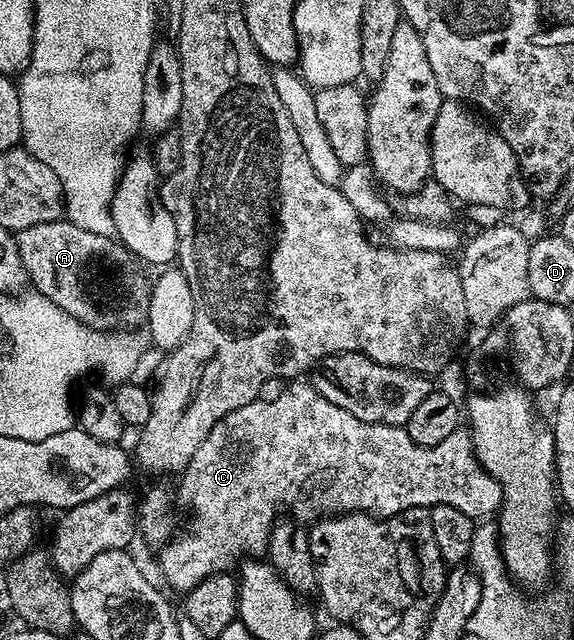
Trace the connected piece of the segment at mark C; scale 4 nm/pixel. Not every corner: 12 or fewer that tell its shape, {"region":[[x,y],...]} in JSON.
{"region":[[311,383],[222,418],[182,474],[189,591],[300,523],[504,504],[472,434],[419,445]]}

